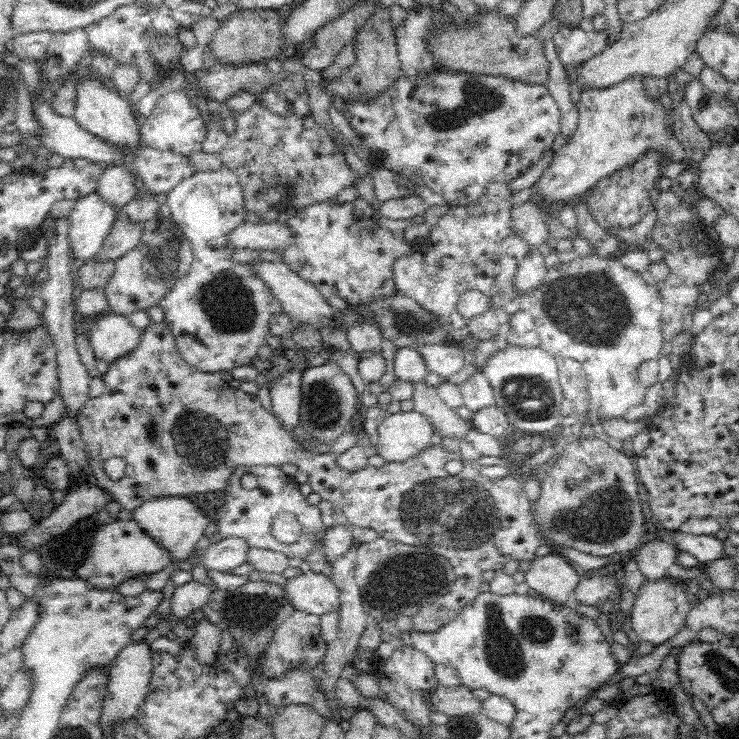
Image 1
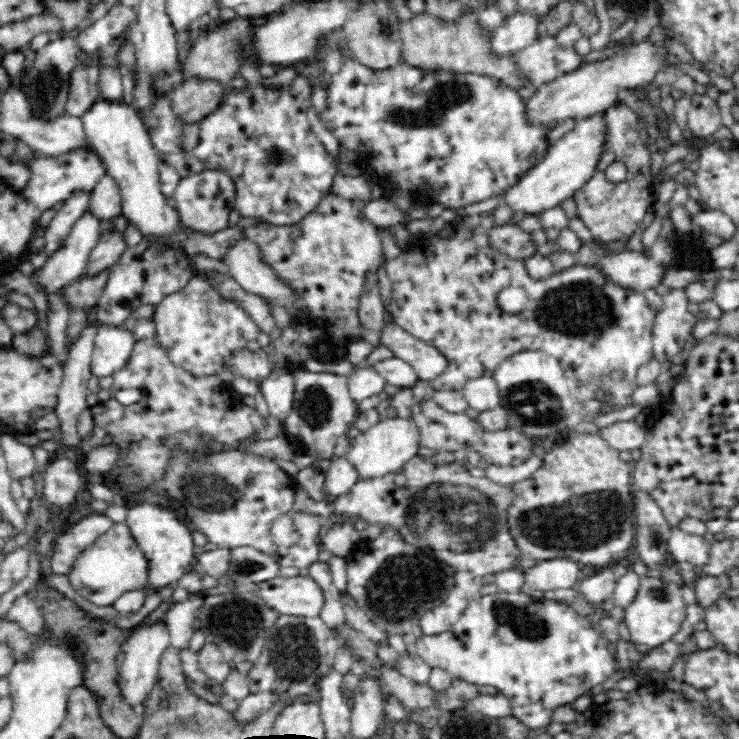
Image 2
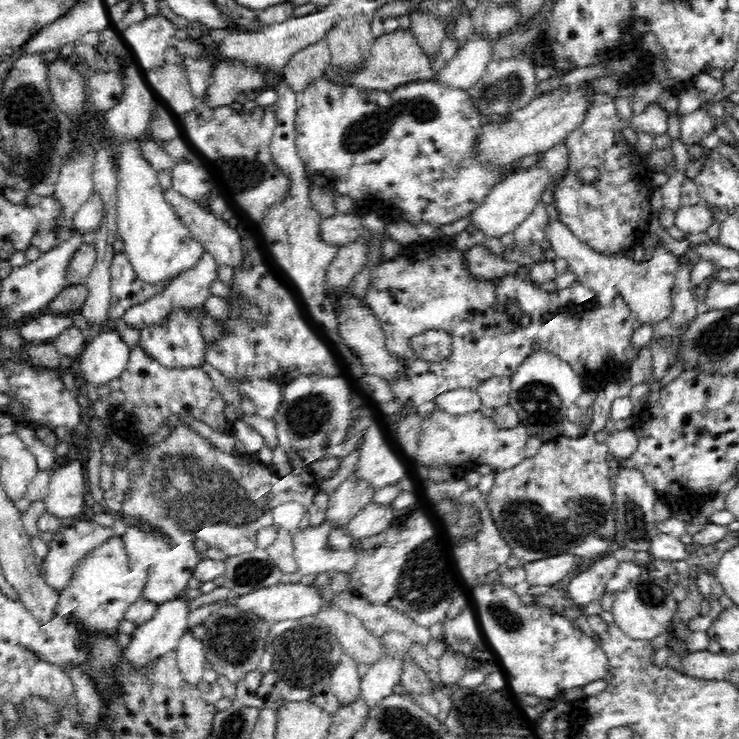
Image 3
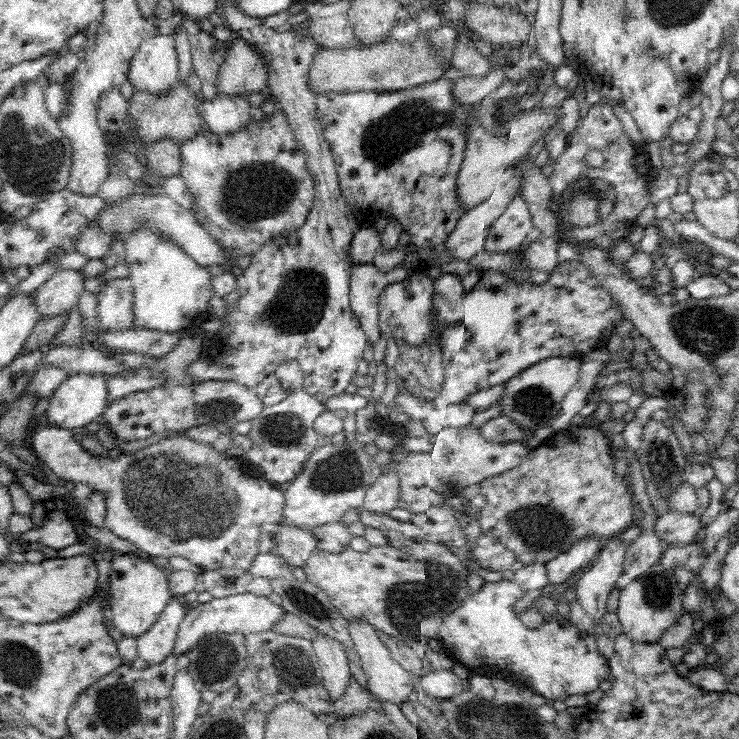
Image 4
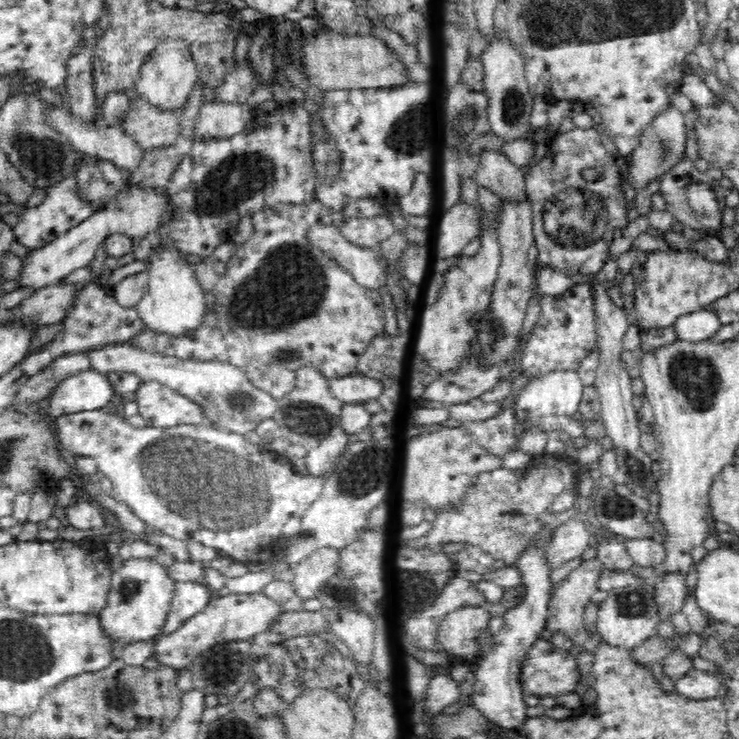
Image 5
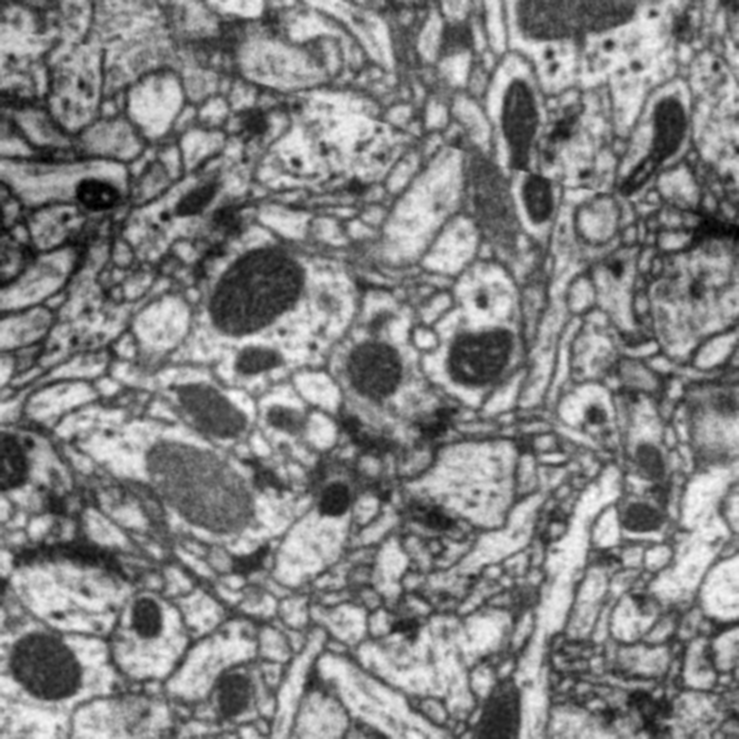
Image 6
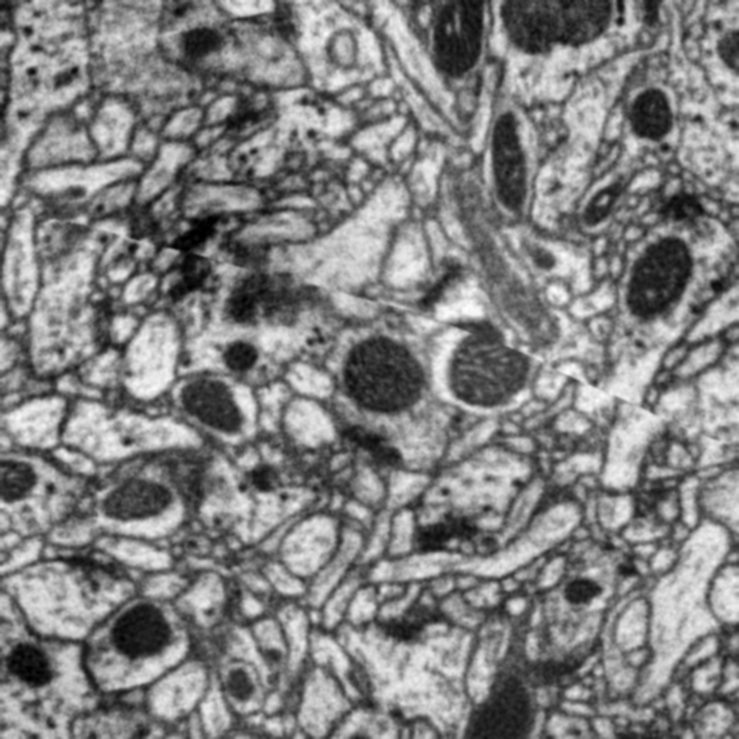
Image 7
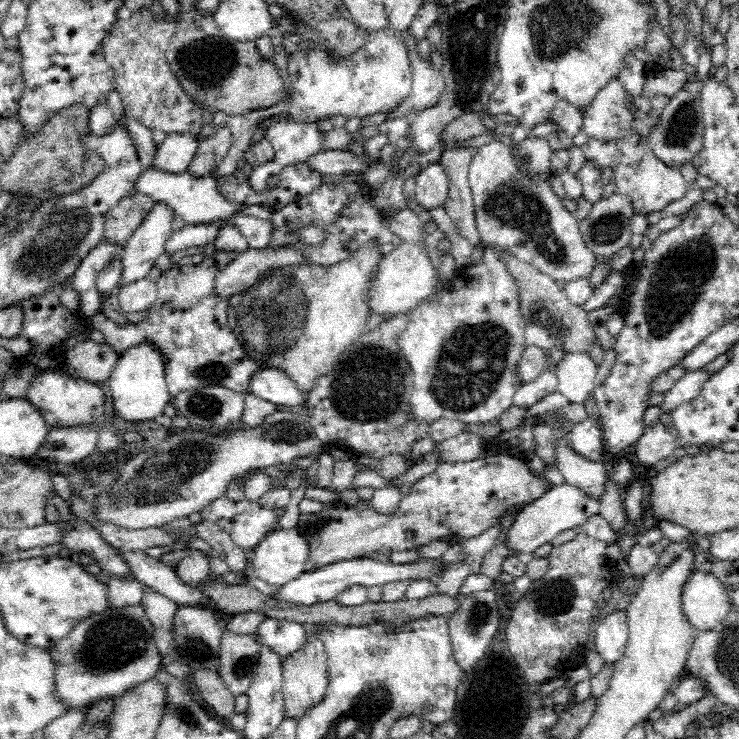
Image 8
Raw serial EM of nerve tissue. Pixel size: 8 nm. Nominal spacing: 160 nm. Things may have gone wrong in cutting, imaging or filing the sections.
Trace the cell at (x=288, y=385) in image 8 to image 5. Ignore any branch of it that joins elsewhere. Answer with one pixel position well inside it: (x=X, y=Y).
(x=355, y=390)

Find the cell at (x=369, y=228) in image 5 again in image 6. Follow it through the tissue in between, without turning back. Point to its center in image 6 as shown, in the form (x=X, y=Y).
(x=327, y=230)

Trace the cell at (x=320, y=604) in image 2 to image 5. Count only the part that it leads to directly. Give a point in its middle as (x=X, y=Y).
(x=241, y=617)

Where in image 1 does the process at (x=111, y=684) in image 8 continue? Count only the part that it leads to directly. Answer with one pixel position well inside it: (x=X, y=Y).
(x=177, y=523)

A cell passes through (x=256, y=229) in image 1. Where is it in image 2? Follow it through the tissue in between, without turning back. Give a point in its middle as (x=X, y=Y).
(x=115, y=132)

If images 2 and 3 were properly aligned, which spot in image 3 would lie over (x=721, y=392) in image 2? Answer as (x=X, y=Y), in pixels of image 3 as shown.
(x=712, y=392)

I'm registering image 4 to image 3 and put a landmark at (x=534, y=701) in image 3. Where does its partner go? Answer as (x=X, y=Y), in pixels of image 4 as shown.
(x=548, y=704)

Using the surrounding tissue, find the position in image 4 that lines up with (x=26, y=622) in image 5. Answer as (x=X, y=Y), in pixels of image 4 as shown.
(x=25, y=640)

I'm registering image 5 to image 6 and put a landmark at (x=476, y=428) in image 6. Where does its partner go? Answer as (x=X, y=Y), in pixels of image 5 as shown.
(x=445, y=422)

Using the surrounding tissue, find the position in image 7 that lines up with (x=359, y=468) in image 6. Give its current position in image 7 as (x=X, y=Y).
(x=369, y=457)

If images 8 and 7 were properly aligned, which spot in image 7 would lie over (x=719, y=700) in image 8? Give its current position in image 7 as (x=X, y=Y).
(x=733, y=692)

